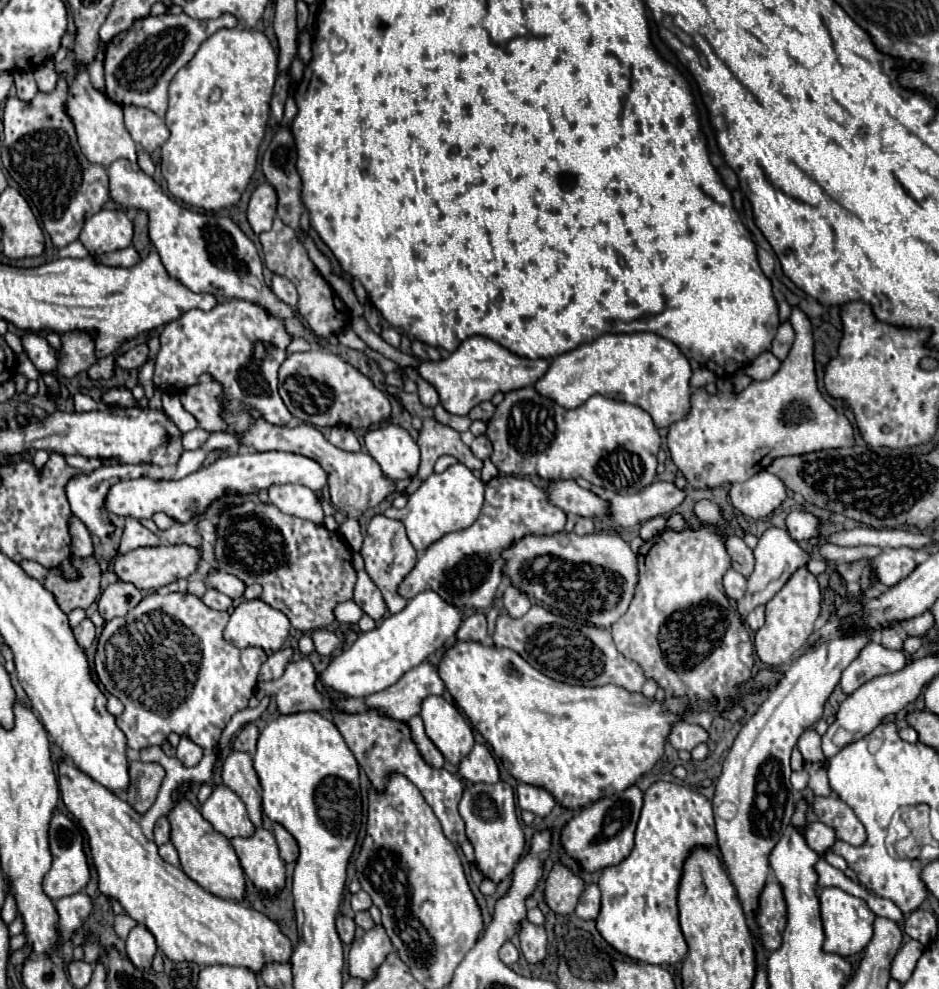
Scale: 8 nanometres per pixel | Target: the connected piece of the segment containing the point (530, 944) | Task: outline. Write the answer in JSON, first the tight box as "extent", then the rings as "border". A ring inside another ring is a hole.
{"extent":[519,918,545,962],"border":[[[527,918],[519,922],[519,942],[521,942],[521,952],[529,962],[541,962],[545,958],[545,928],[531,924]]]}

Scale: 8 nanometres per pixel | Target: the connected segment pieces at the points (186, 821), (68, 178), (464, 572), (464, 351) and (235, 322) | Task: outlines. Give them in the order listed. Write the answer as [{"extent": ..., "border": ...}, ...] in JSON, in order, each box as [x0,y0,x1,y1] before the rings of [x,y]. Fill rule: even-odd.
[{"extent":[167,798,247,902],"border":[[[181,798],[171,814],[167,816],[171,822],[171,842],[179,852],[181,868],[183,872],[197,882],[203,890],[211,892],[213,896],[219,896],[223,900],[235,900],[241,902],[245,898],[245,884],[247,878],[243,874],[243,868],[239,864],[239,858],[229,844],[229,840],[213,830],[213,826],[201,816],[201,812],[185,798]]]},{"extent":[1,78,109,248],"border":[[[59,78],[57,88],[51,94],[37,94],[31,102],[19,102],[19,98],[7,98],[3,108],[3,140],[1,140],[1,162],[7,168],[9,176],[21,186],[21,190],[31,198],[35,208],[39,210],[43,228],[49,232],[51,242],[57,248],[63,248],[79,238],[79,232],[83,228],[83,222],[97,214],[105,202],[109,200],[109,180],[107,180],[107,168],[91,164],[83,152],[79,150],[77,136],[73,122],[67,118],[63,110],[63,102],[67,100],[67,88],[69,82],[65,78]]]},{"extent":[397,474,565,610],"border":[[[499,474],[485,486],[485,504],[477,522],[465,530],[445,534],[441,540],[431,544],[417,560],[415,568],[403,578],[397,592],[405,600],[411,600],[419,592],[431,590],[447,604],[461,610],[489,608],[505,576],[505,560],[501,554],[527,534],[551,536],[563,532],[565,522],[565,512],[557,506],[551,506],[541,488],[533,486],[525,478]]]},{"extent":[417,336,549,414],"border":[[[471,336],[463,340],[457,346],[457,350],[445,354],[437,362],[421,360],[417,372],[425,382],[429,382],[437,390],[439,400],[447,412],[469,414],[473,406],[491,400],[495,392],[507,392],[535,384],[535,380],[539,380],[547,372],[547,366],[549,364],[543,358],[537,360],[519,358],[489,338]]]},{"extent":[155,300,291,430],"border":[[[225,300],[219,302],[209,312],[203,310],[189,310],[177,320],[169,322],[161,332],[161,350],[155,360],[155,388],[161,392],[181,392],[187,386],[195,384],[197,378],[203,372],[209,372],[217,382],[223,386],[223,420],[229,424],[229,430],[245,430],[251,426],[249,410],[257,408],[271,424],[287,424],[291,420],[289,410],[283,406],[283,400],[277,392],[277,370],[279,362],[287,358],[287,344],[291,342],[291,336],[287,334],[283,322],[277,318],[271,318],[261,306],[255,306],[251,302],[243,300]]]}]

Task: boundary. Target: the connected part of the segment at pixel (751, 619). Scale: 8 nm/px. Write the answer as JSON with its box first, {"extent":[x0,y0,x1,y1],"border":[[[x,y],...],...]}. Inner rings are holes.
{"extent":[747,606,765,632],"border":[[[765,606],[755,608],[755,610],[747,616],[747,626],[749,626],[751,630],[755,630],[755,632],[763,626],[763,622],[765,622]]]}

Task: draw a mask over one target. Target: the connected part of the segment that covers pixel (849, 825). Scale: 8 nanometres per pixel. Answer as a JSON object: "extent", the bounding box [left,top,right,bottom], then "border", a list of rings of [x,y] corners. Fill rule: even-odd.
{"extent":[811,796,867,846],"border":[[[815,796],[811,808],[823,824],[835,830],[837,840],[849,842],[853,846],[861,846],[867,840],[865,828],[855,816],[855,812],[837,796],[829,796],[829,798]]]}

